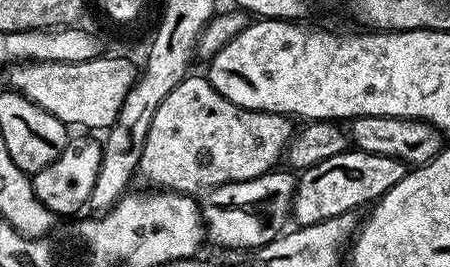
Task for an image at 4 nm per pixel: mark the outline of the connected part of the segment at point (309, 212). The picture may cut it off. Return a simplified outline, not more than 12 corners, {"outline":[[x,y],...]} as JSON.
{"outline":[[346,151],[300,170],[298,226],[360,210],[407,172],[387,155]]}

